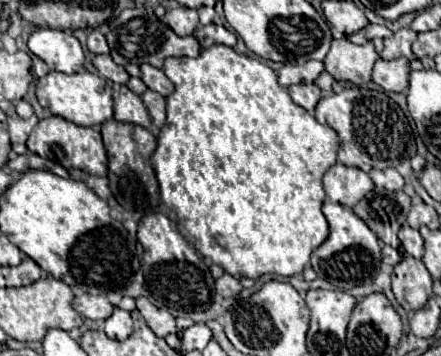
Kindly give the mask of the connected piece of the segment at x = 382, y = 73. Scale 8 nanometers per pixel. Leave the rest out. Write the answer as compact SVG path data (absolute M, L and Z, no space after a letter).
M396 58L390 62L378 60L372 70L372 80L378 86L382 86L385 92L406 92L408 74L410 74L408 58Z

